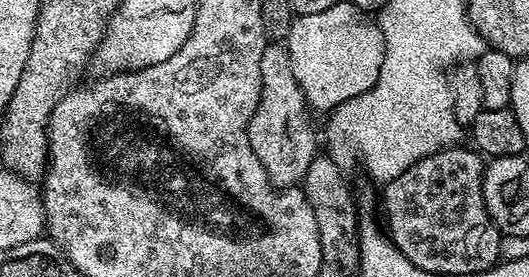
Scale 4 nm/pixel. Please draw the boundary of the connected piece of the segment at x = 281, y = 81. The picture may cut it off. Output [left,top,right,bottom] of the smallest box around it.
[248,44,316,188]

